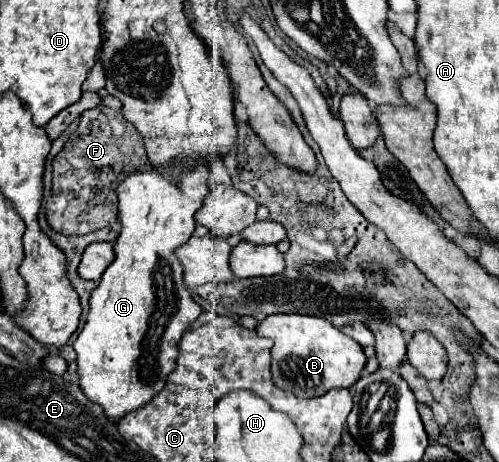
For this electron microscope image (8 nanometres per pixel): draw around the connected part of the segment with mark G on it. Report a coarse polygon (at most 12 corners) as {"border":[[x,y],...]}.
{"border":[[211,168],[117,188],[115,260],[73,342],[111,422],[165,388],[203,312],[175,250]]}

